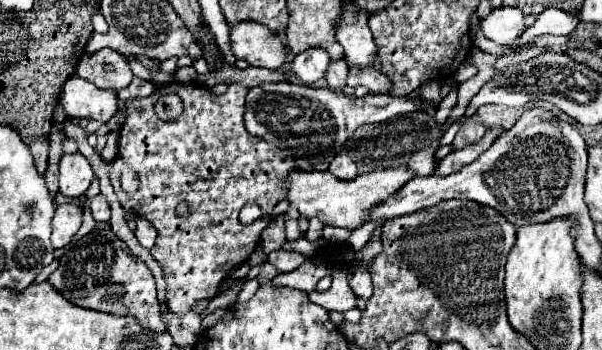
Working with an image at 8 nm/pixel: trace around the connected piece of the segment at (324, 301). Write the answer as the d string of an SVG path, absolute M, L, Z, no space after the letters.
M334 267L332 269L332 277L334 277L332 287L324 293L320 293L320 291L310 293L312 303L324 307L326 311L340 311L340 313L346 313L348 309L356 309L358 301L356 301L356 295L354 295L352 287L348 285L346 273L348 273L348 269Z

